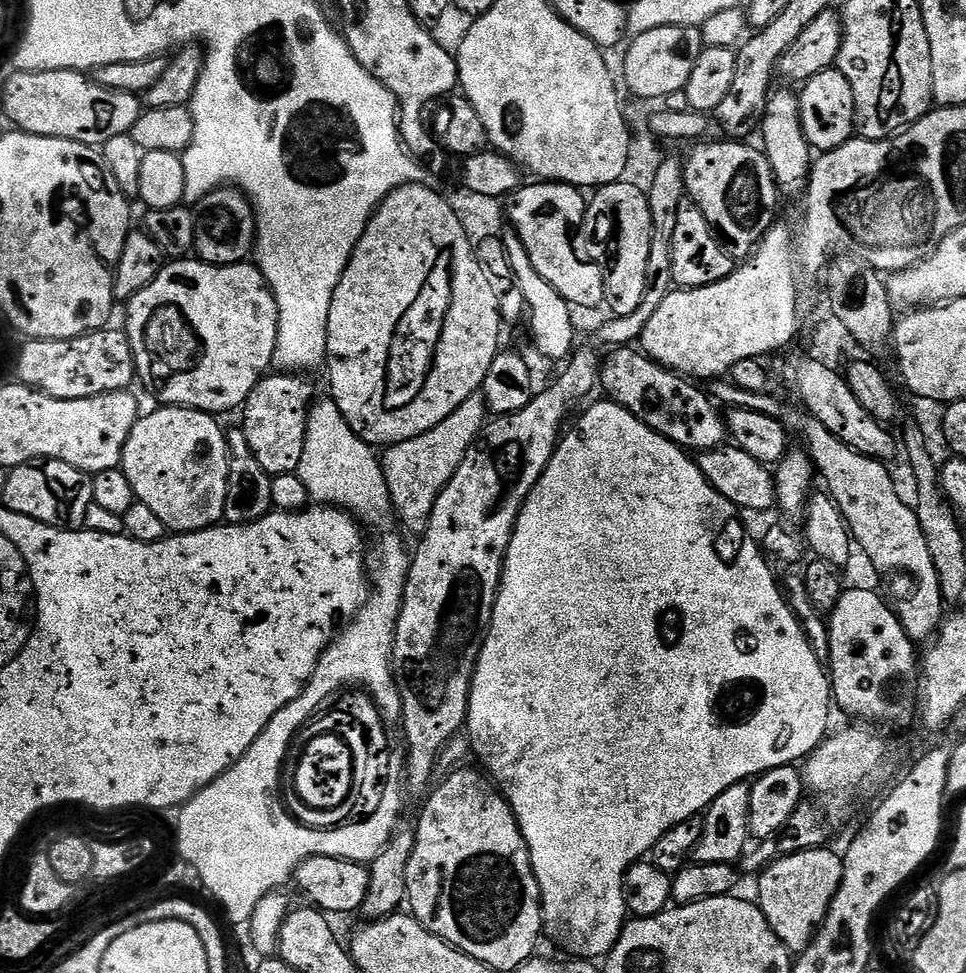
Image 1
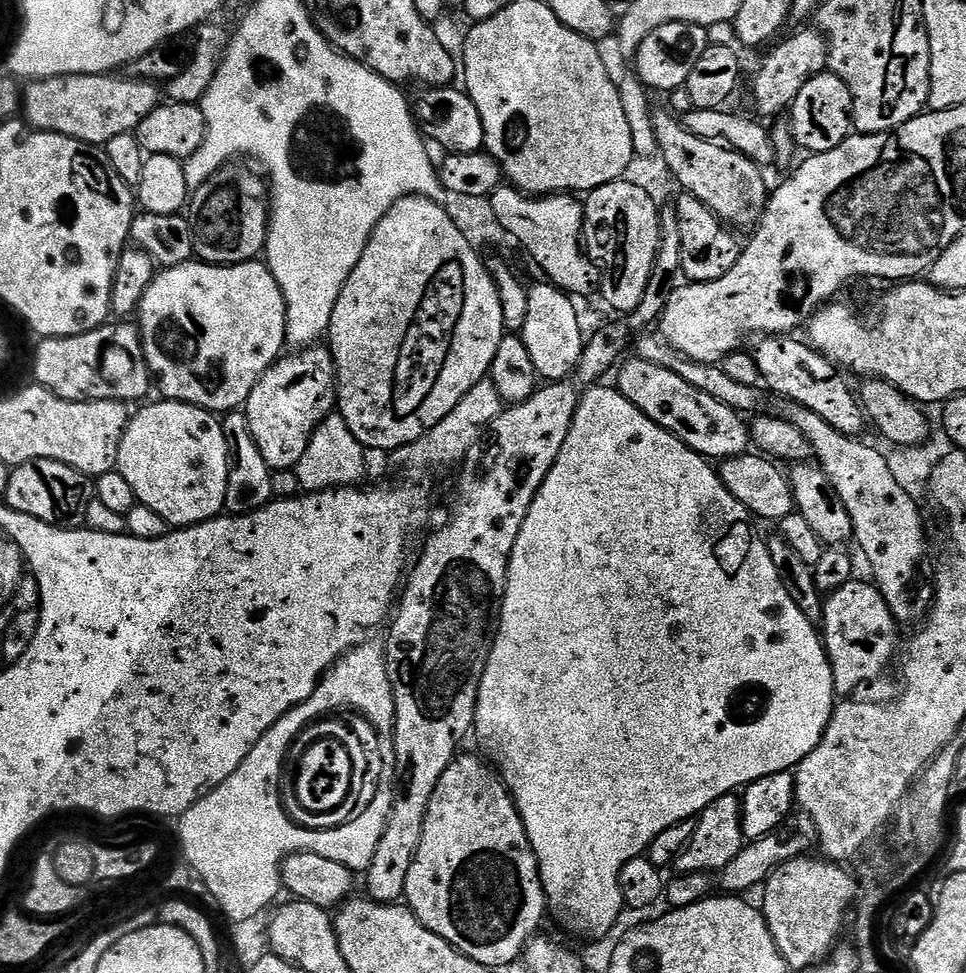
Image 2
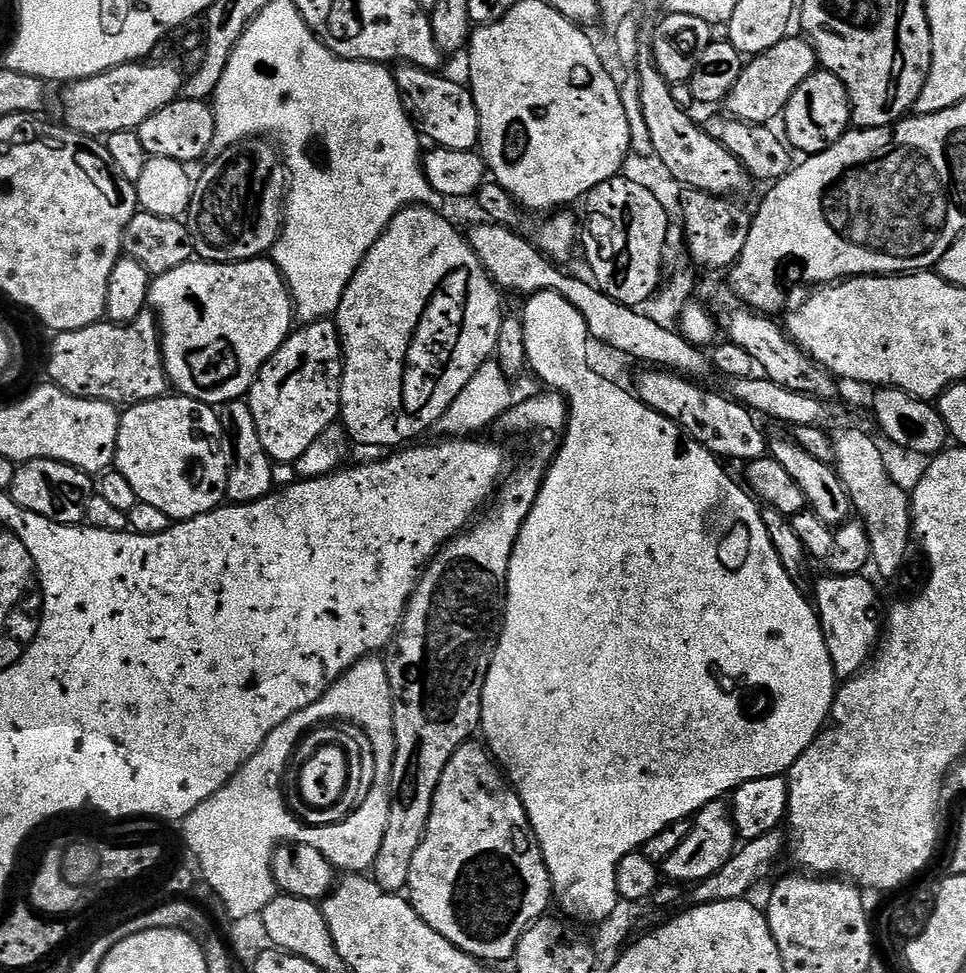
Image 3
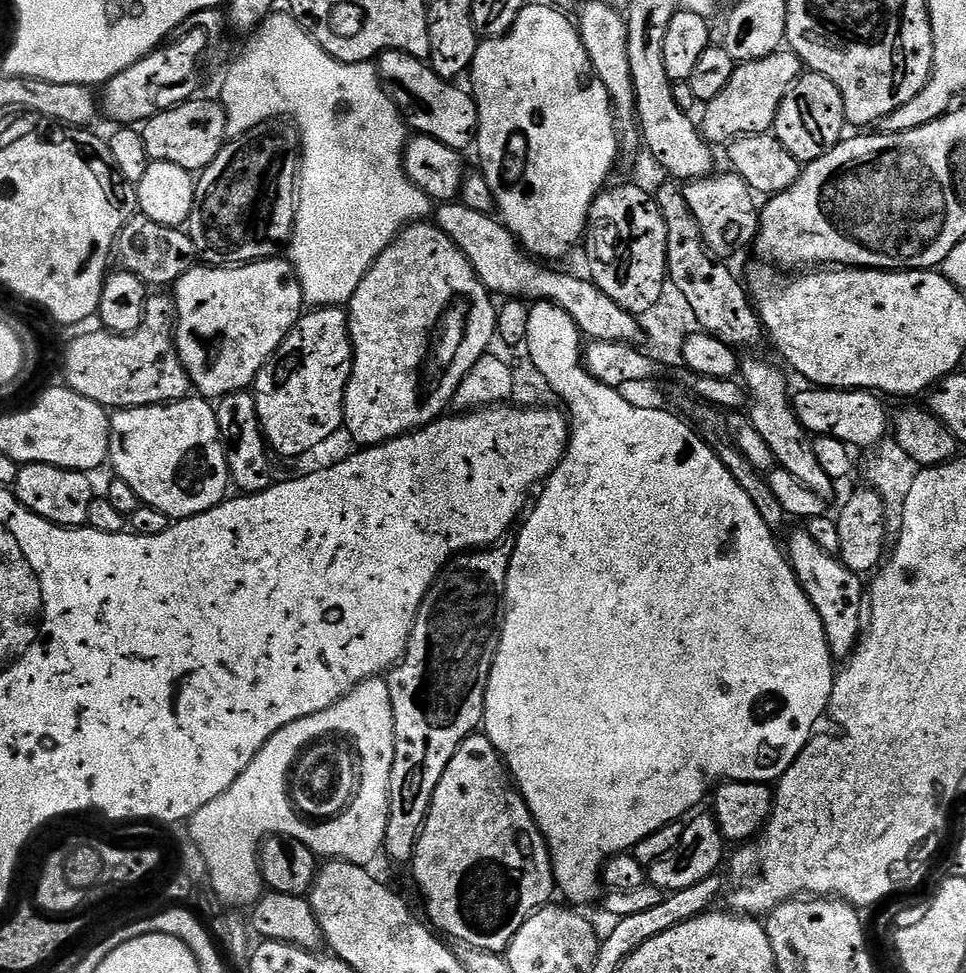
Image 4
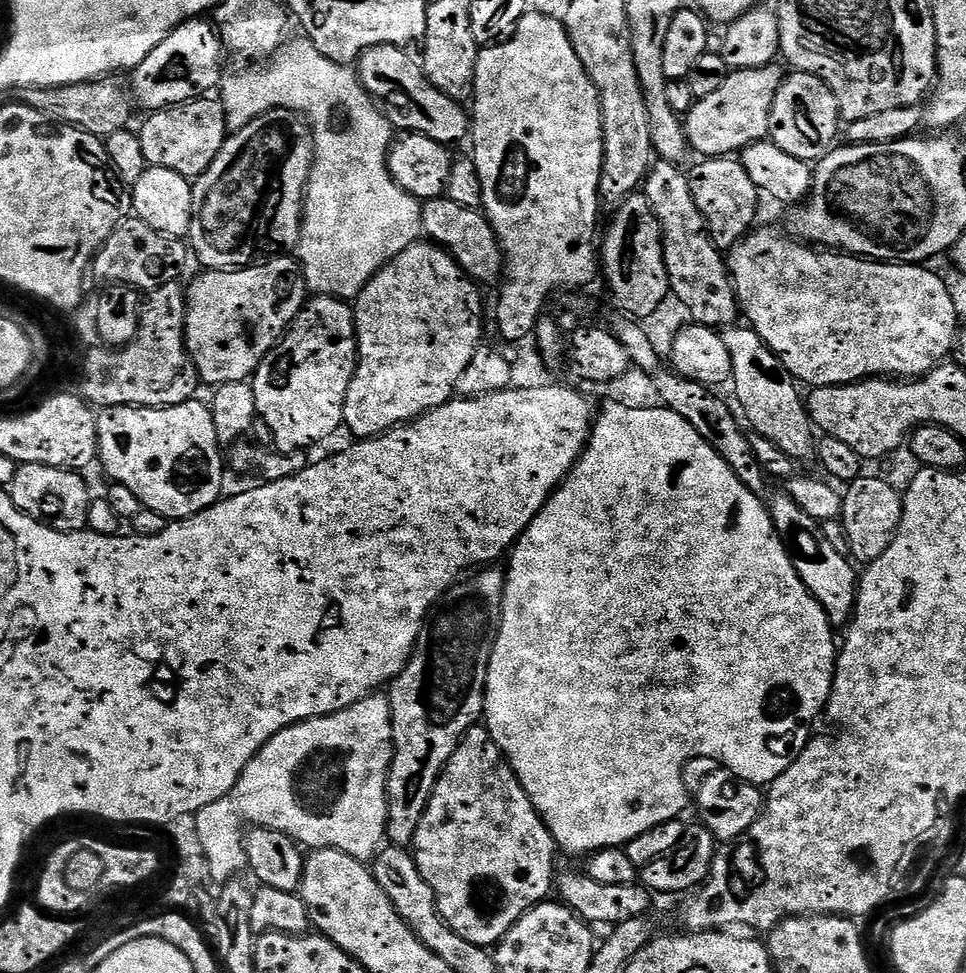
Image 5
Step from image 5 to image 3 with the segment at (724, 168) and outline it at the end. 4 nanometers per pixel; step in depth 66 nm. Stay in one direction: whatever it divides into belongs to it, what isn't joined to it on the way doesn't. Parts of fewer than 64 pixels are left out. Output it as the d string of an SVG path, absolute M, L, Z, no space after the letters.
M684 188L681 194L682 211L685 215L683 239L688 240L688 256L700 268L716 272L719 268L731 269L740 259L742 246L752 229L752 216L744 208L732 204L731 199L712 196L697 188Z

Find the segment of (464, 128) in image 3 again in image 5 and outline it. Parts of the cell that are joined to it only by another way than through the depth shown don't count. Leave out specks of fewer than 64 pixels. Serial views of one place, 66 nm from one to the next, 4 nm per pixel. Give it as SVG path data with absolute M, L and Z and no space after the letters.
M383 44L374 46L371 50L364 53L358 61L358 75L360 83L364 85L368 95L382 102L386 109L388 121L393 129L403 130L404 132L420 132L426 138L434 138L434 142L455 146L459 140L467 141L470 136L470 112L464 108L459 99L455 96L447 96L442 90L438 90L428 81L419 59L411 56L411 51L405 50L398 44Z

